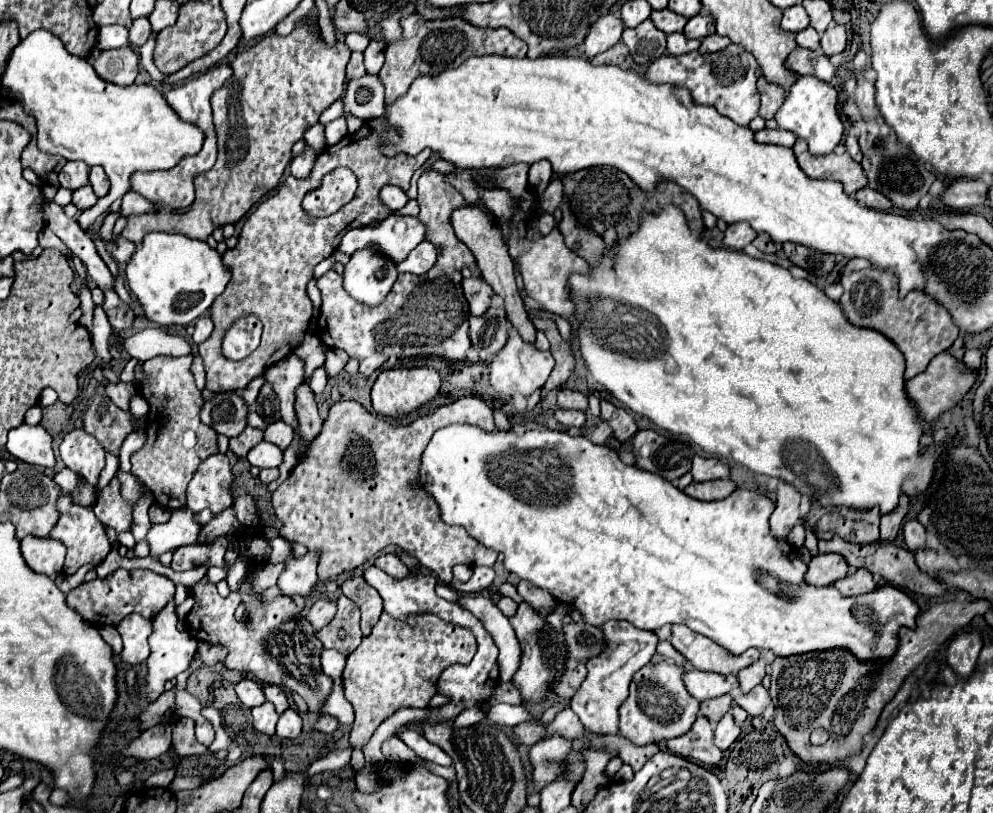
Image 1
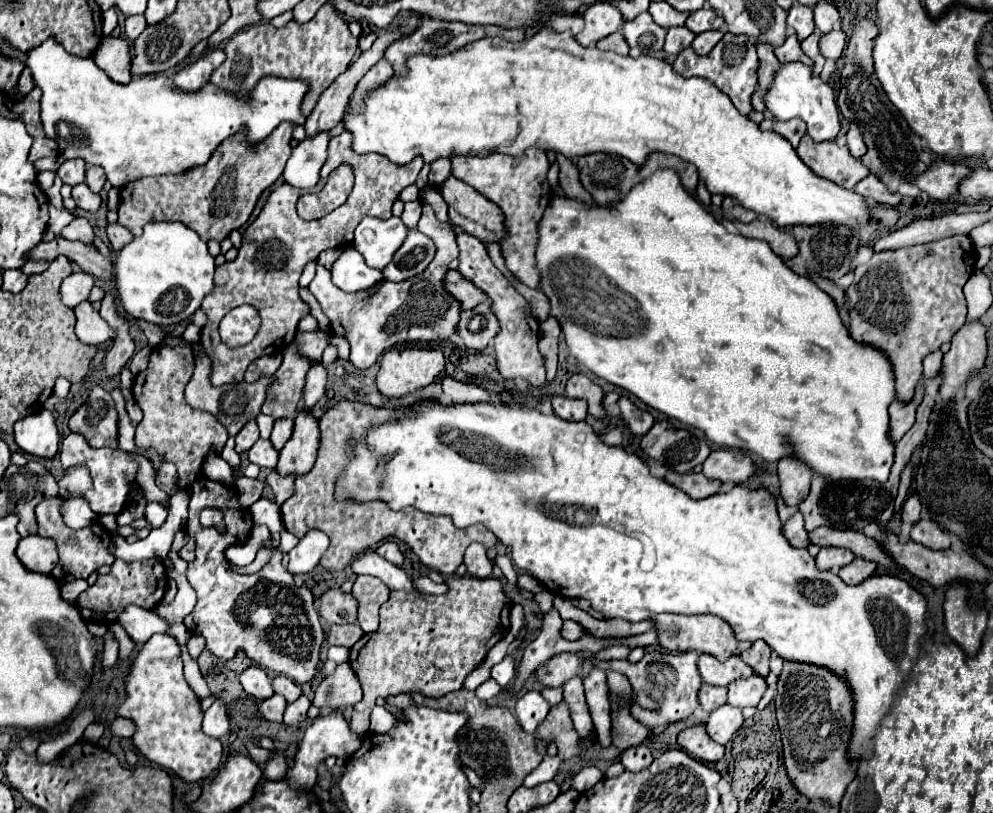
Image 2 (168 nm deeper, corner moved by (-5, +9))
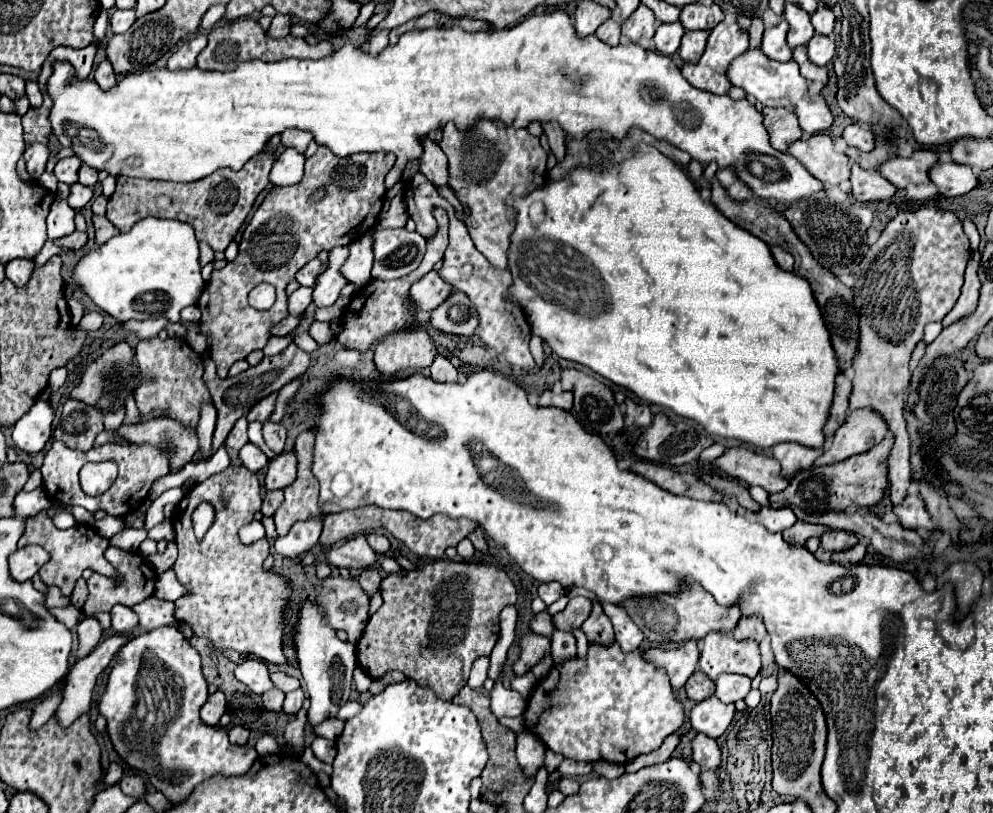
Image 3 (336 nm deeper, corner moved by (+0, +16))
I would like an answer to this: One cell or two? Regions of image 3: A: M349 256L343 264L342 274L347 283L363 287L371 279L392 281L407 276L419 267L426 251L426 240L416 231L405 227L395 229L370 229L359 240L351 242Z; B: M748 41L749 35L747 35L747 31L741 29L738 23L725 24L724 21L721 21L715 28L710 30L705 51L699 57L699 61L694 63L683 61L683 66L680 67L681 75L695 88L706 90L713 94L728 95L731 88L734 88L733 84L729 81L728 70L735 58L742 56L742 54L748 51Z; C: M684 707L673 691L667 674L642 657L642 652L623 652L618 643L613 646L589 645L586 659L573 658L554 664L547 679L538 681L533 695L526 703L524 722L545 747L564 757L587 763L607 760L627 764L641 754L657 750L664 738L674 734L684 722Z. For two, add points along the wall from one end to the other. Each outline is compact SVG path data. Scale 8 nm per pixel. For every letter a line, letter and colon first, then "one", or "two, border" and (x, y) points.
A: two, border (374, 229), (374, 260), (369, 272), (371, 278)
B: one
C: one

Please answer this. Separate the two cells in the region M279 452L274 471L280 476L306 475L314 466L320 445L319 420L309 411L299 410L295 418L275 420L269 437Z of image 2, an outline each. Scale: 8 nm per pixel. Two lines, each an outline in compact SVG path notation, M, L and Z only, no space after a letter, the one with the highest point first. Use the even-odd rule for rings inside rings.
M299 410L294 420L294 432L279 451L274 471L280 476L306 475L314 466L320 445L319 420L309 411Z
M293 418L275 420L269 440L272 442L272 445L276 451L281 451L290 437L292 437L294 432L294 425L295 423Z

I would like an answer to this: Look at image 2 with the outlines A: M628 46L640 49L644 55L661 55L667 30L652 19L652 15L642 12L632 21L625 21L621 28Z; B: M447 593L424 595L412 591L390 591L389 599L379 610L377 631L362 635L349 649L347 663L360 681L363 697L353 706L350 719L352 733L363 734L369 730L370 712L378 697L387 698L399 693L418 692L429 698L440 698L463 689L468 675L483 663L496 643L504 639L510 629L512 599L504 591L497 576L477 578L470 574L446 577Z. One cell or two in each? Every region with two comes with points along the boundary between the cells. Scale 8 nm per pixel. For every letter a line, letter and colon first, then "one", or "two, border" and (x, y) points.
A: one
B: one

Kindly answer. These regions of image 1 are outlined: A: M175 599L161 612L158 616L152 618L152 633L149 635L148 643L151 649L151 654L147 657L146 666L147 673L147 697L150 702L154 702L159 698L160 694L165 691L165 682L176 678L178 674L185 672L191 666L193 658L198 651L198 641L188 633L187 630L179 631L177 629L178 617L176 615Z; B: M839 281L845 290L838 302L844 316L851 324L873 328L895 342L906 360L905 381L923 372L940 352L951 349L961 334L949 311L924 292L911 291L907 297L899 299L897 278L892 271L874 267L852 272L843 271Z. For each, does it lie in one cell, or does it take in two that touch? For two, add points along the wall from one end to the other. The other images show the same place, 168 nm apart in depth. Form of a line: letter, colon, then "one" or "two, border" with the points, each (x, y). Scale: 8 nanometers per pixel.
A: one
B: one

